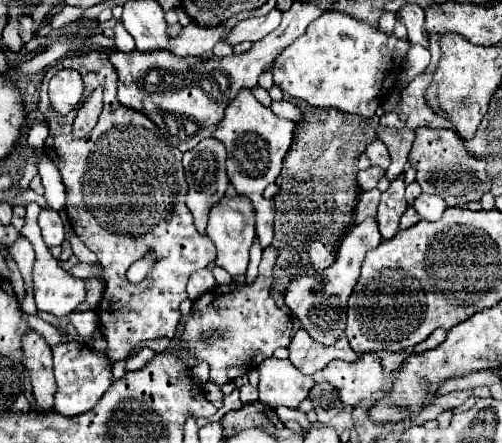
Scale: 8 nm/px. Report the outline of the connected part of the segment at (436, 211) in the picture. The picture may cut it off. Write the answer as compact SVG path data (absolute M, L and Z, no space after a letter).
M422 193L414 203L416 213L426 221L438 221L446 211L446 207L448 205L444 199L440 199L438 195L426 195L426 193Z

